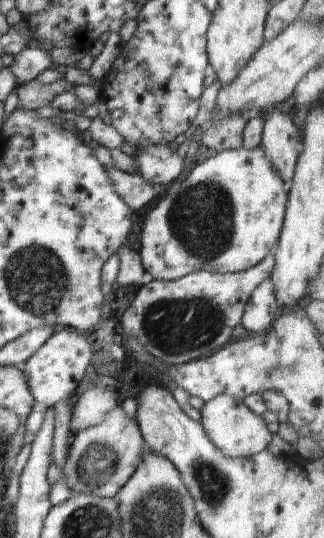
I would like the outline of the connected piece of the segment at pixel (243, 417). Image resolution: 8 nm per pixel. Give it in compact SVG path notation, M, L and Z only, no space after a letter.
M219 394L204 402L200 416L200 424L204 426L212 444L228 458L250 458L266 449L272 440L264 418L250 412L243 399L232 398L229 394Z

